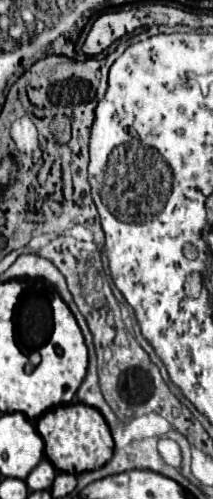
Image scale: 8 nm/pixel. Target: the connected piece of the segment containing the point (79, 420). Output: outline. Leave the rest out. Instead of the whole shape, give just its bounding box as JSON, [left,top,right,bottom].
[36,403,114,475]

